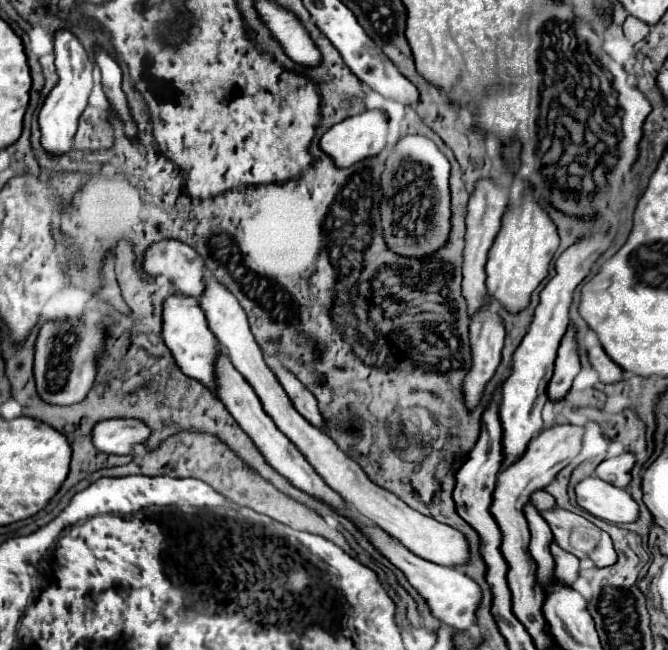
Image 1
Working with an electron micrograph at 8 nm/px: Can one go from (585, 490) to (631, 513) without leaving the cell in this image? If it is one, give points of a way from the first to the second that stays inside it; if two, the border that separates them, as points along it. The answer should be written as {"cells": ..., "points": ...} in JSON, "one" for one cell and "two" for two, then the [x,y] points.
{"cells":"one","points":[[608,505]]}

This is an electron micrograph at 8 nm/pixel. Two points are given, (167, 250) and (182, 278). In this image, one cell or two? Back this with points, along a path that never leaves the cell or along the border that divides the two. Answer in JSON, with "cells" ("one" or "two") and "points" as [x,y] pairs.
{"cells":"one","points":[[170,264]]}

